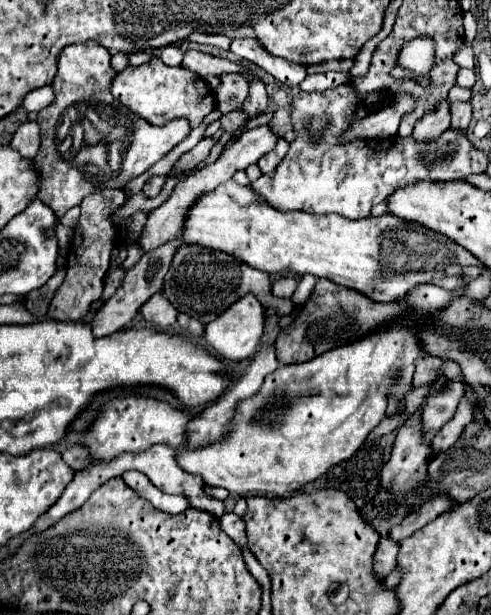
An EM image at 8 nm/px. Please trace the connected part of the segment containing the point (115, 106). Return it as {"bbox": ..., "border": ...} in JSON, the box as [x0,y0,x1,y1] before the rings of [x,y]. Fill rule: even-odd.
{"bbox":[35,41,191,219],"border":[[[93,41],[65,47],[57,61],[57,75],[51,81],[55,101],[37,115],[41,127],[41,147],[35,157],[39,171],[37,197],[51,207],[59,219],[89,193],[123,189],[125,181],[121,181],[121,177],[139,177],[191,131],[185,119],[173,119],[163,127],[153,127],[113,99],[109,85],[115,71],[109,59],[109,51]],[[93,125],[99,125],[99,129],[95,131]]]}

